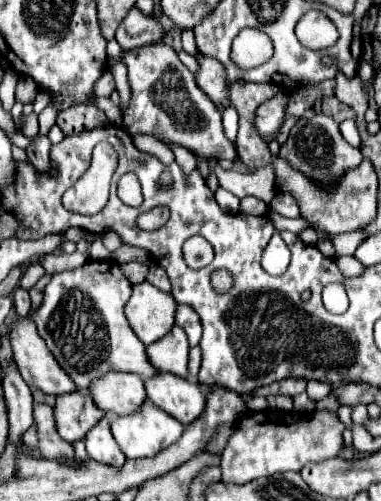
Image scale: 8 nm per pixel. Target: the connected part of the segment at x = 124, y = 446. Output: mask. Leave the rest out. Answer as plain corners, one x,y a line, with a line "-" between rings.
145,402
145,406
141,406
141,410
137,414
131,416
117,416
111,422
111,432
113,438
117,440
119,448
123,450
123,454
127,458
151,458
155,454
159,454
161,450
169,448
171,444
175,444
181,434
183,434
185,426
181,422
177,422
175,418
169,418
169,414
165,414
163,410
157,410
157,406
153,406
153,402

